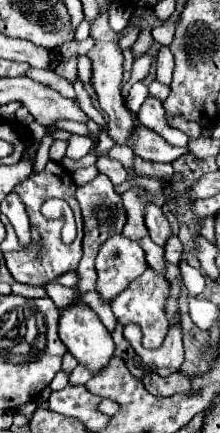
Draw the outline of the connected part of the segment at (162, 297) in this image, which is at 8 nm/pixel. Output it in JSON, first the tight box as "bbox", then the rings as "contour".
{"bbox":[112,268,170,350],"contour":[[[148,268],[142,276],[138,276],[134,282],[130,282],[120,292],[120,296],[116,296],[112,300],[112,312],[124,326],[128,322],[138,322],[142,326],[142,346],[148,348],[148,350],[156,350],[156,348],[162,346],[164,334],[166,334],[168,326],[170,326],[168,316],[166,316],[166,302],[168,302],[168,298],[170,298],[170,284],[168,284],[168,280],[160,272]]]}

